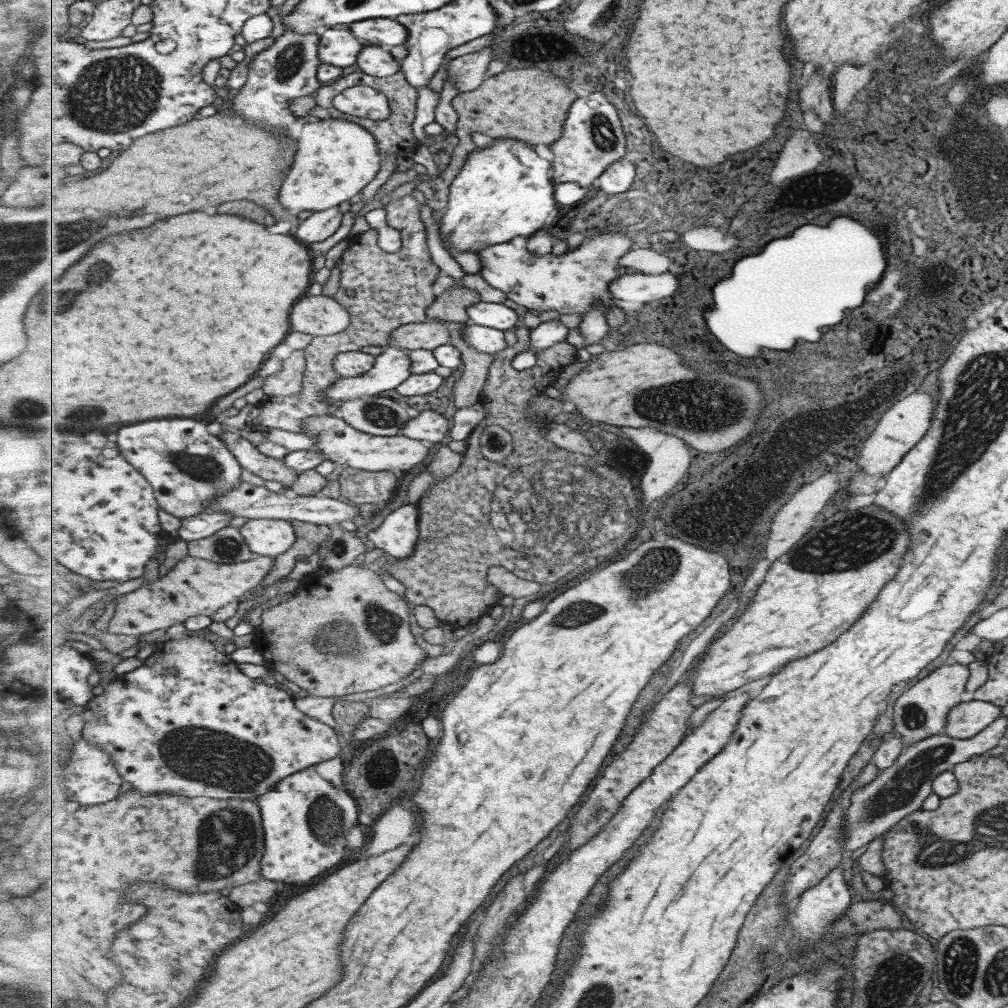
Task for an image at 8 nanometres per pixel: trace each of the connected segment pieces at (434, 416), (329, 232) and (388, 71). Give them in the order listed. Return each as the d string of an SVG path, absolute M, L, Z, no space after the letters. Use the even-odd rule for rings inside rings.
M424 410L404 424L401 435L432 444L441 442L445 436L450 434L451 429L451 424L445 416L433 410Z
M339 205L323 212L314 212L301 222L295 237L305 244L323 242L339 230L341 222L343 222L343 212L339 210Z
M380 45L364 46L357 64L361 71L376 77L386 77L402 69L402 64Z

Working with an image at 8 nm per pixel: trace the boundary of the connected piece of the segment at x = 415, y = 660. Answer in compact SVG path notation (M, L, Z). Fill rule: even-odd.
M349 565L338 571L319 571L319 582L302 582L286 601L265 608L261 624L255 629L255 647L265 656L268 667L280 672L287 680L310 695L333 697L371 692L407 680L419 664L429 657L421 648L422 636L414 621L414 605L405 595L385 586L375 572Z

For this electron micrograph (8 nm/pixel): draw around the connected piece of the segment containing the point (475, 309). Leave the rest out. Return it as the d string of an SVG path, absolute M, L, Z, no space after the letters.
M479 302L468 310L470 321L497 330L515 330L519 316L513 308L495 302Z

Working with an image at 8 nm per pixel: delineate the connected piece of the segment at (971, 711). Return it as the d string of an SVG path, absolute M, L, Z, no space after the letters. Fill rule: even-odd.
M971 700L950 708L941 734L949 738L971 738L999 717L1000 708L991 701Z

